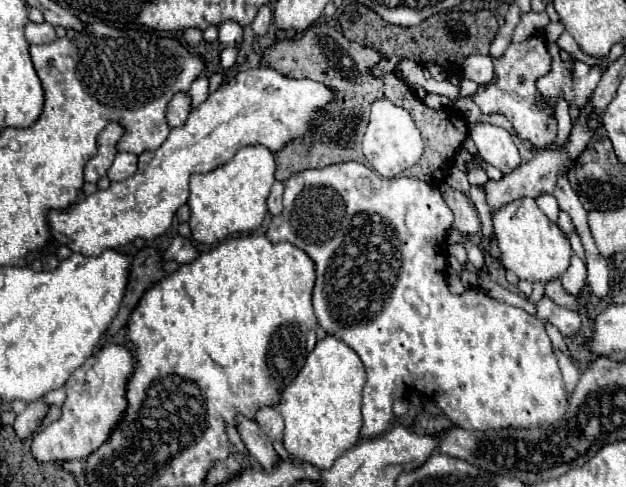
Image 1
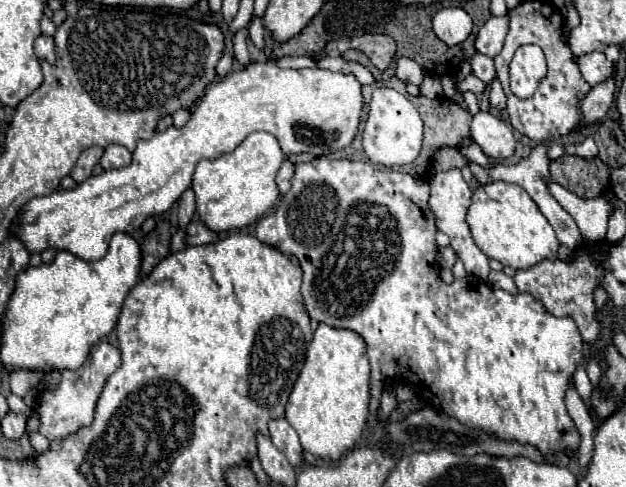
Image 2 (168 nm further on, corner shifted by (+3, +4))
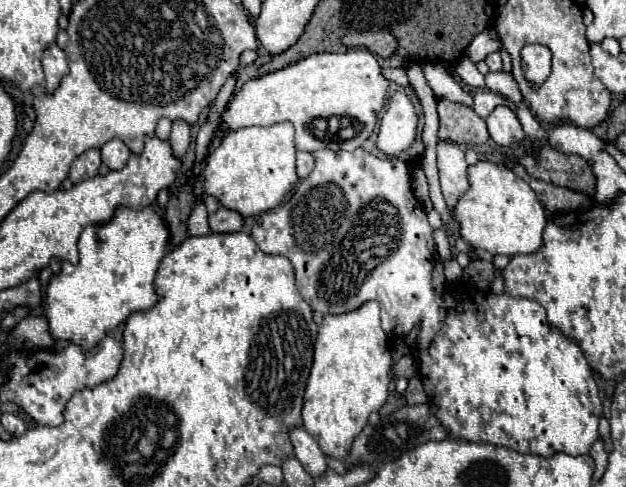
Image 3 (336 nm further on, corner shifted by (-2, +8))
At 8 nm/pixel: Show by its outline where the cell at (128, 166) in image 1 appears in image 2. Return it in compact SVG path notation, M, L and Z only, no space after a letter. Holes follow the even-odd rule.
M111 144L105 148L103 156L101 156L101 166L105 170L115 170L115 168L123 168L131 162L131 152L125 146L117 146Z

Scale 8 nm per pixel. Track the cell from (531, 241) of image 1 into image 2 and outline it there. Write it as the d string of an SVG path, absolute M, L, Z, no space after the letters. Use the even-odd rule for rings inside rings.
M501 180L479 184L473 190L471 206L467 210L467 224L475 244L483 250L483 254L499 260L503 266L521 270L535 266L545 258L557 258L559 240L551 224L545 220L531 196L517 184Z

